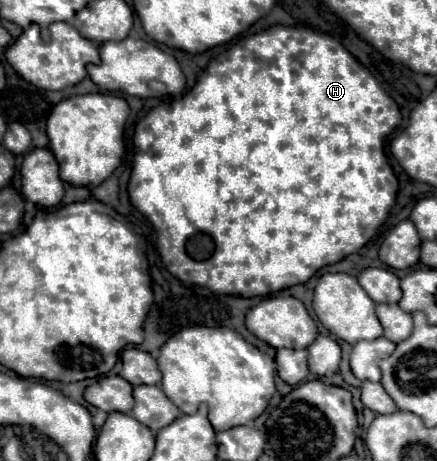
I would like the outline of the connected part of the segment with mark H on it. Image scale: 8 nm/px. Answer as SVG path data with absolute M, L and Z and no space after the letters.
M272 26L242 38L224 54L214 58L196 88L172 106L152 108L138 124L134 134L134 168L128 184L128 196L156 230L156 246L162 264L170 274L186 284L204 286L216 294L228 296L266 296L296 284L308 282L322 266L340 262L344 256L358 252L384 224L398 190L398 182L388 164L386 143L394 128L400 124L398 104L382 90L376 77L362 66L346 48L328 34L305 27Z

